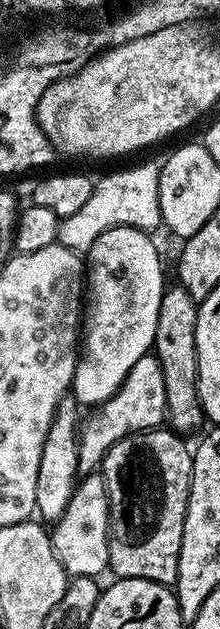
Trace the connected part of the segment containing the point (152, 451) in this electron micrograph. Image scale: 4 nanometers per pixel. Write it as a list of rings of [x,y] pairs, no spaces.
[[[168,427],[150,428],[124,436],[102,460],[99,474],[109,491],[109,568],[114,577],[143,578],[166,586],[176,585],[179,546],[183,542],[183,518],[193,477],[193,452],[176,431]]]

